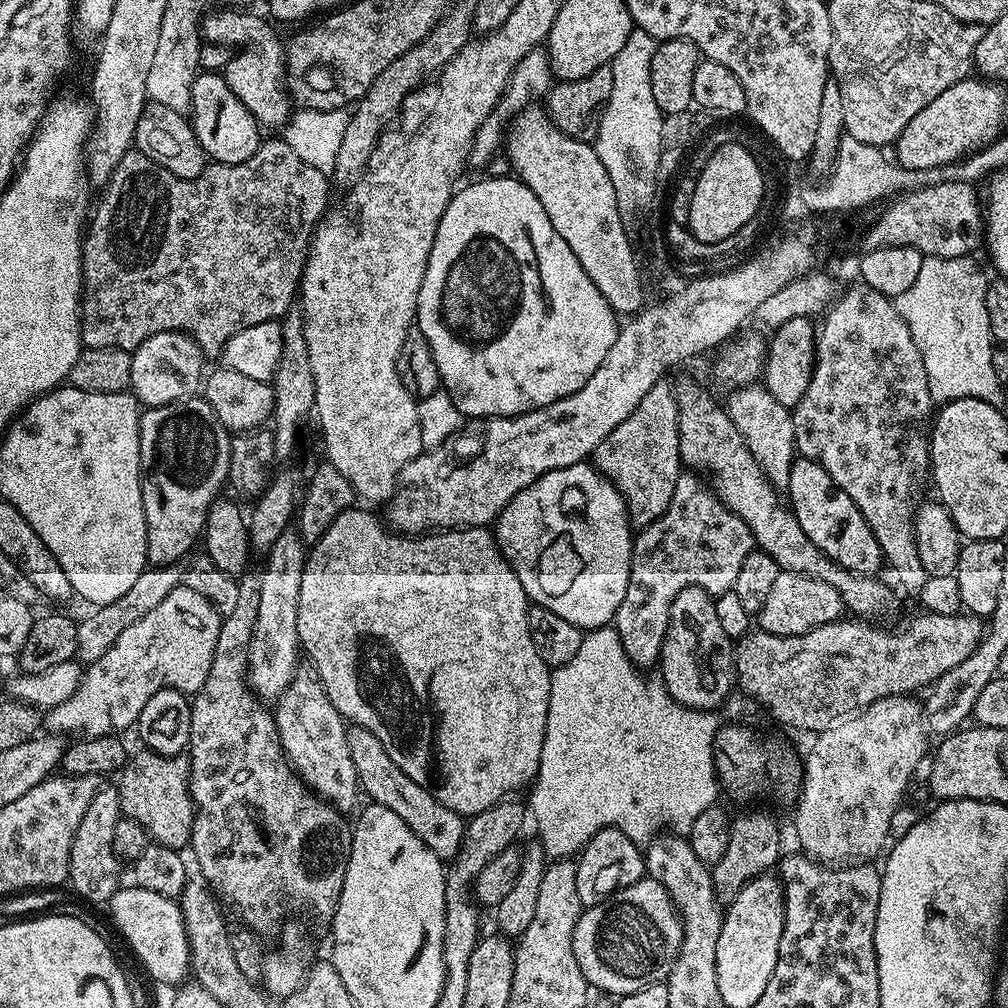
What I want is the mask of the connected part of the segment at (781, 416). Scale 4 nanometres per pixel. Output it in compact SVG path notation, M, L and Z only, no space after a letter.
M759 383L731 389L727 396L728 417L734 422L734 426L738 426L738 434L742 434L742 438L750 452L754 454L758 466L762 466L764 476L777 490L787 489L792 462L798 456L790 409L782 406L782 402L778 402L778 398L774 398L774 394L770 394L768 389Z

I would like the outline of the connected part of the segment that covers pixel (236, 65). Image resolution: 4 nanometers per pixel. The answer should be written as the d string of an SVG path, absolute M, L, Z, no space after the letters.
M279 43L265 48L240 50L222 69L224 81L234 90L238 102L254 114L254 118L265 129L283 129L294 112L294 104L286 87L286 56Z

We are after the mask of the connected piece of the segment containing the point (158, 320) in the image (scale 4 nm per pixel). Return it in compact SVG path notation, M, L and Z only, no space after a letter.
M282 138L265 139L258 146L258 150L254 150L254 154L246 158L246 162L209 163L204 172L198 174L198 178L178 178L146 154L139 150L129 150L122 162L114 166L114 174L108 179L108 183L103 185L104 197L97 208L95 205L86 228L82 258L84 286L80 301L80 339L83 347L131 350L146 342L148 336L159 332L187 332L196 340L205 357L216 358L226 346L226 342L230 342L230 338L238 334L238 330L246 330L246 326L258 326L258 322L280 320L289 315L291 308L288 307L294 304L298 296L300 276L304 272L304 262L308 258L308 245L312 242L312 233L316 231L316 223L324 217L330 207L328 182L330 180L327 175L300 158L297 151L292 150Z

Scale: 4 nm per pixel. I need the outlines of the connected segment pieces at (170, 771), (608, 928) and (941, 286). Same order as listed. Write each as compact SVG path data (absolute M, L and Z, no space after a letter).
M140 750L140 753L135 756L136 753L118 773L121 813L127 819L138 822L138 826L146 829L151 843L161 844L167 848L175 848L177 850L187 849L192 836L192 823L196 817L196 809L192 807L192 795L188 789L187 755L159 756L147 750Z
M645 878L618 890L613 896L607 896L594 906L584 908L574 926L572 945L586 982L595 991L597 988L600 994L619 998L626 994L634 994L634 990L642 990L642 986L667 981L668 971L672 969L672 963L680 953L683 933L680 914L676 911L672 899L668 897L666 889L656 880Z
M926 256L914 286L894 300L898 314L902 314L918 346L918 354L922 354L930 394L937 405L958 398L1001 403L1002 385L994 378L994 341L984 301L990 280L974 261L972 256Z

